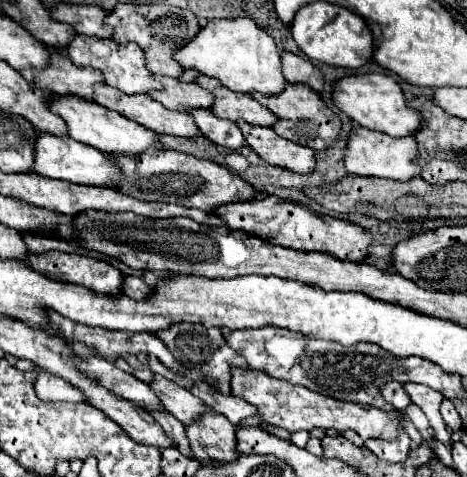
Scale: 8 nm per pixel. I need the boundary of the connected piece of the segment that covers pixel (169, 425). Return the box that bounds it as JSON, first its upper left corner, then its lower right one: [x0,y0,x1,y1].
[153,413,193,457]

